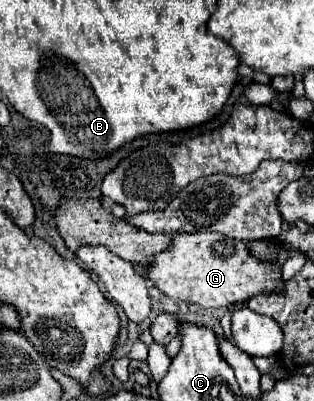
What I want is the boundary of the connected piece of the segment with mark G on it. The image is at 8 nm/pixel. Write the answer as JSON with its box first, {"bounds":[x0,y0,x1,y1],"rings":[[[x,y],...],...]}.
{"bounds":[144,233,282,309],"rings":[[[176,233],[172,235],[172,245],[160,251],[148,267],[144,267],[144,277],[154,283],[170,299],[180,299],[196,303],[204,309],[228,307],[236,301],[250,299],[264,291],[282,289],[282,271],[278,265],[260,263],[248,253],[244,241],[228,239],[220,233]]]}

